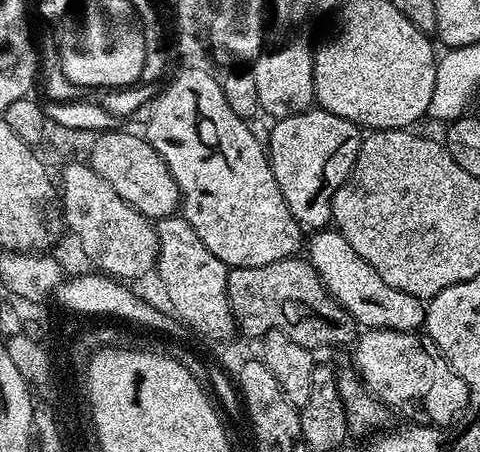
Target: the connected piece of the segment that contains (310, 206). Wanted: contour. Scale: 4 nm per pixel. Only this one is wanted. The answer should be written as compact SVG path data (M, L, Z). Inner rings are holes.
M319 107L277 120L266 142L272 180L282 191L293 219L305 230L319 231L332 221L332 196L352 172L361 140L361 126Z

